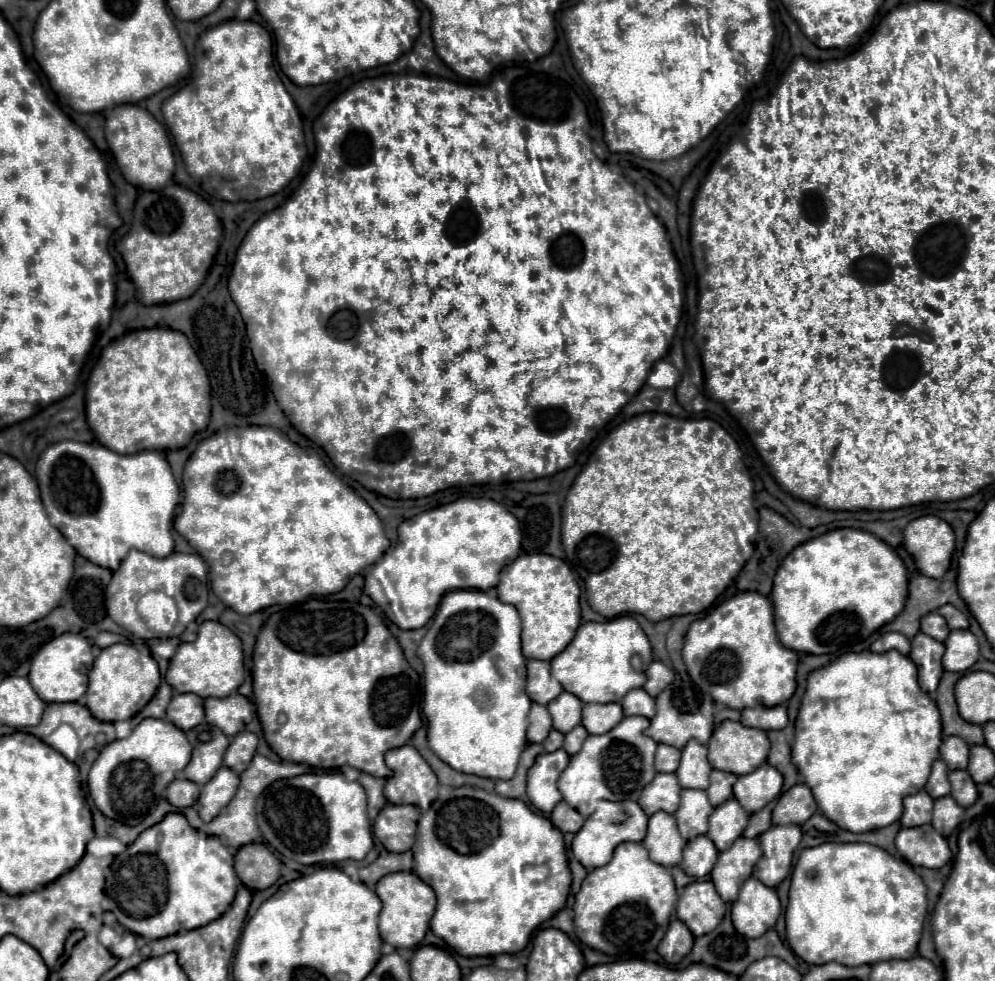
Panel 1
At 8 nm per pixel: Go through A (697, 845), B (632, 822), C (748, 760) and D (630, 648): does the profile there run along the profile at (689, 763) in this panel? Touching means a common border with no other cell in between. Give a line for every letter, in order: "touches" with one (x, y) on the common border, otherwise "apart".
A: apart
B: apart
C: touches (707, 757)
D: apart

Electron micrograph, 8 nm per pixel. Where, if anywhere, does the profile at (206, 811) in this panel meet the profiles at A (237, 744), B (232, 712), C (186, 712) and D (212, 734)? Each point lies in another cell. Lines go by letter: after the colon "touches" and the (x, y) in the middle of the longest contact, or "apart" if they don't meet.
A: touches (231, 769)
B: apart
C: apart
D: touches (211, 776)

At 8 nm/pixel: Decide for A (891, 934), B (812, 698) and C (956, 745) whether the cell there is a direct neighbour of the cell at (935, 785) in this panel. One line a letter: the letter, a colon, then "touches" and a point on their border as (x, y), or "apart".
A: apart
B: touches (930, 773)
C: touches (945, 763)

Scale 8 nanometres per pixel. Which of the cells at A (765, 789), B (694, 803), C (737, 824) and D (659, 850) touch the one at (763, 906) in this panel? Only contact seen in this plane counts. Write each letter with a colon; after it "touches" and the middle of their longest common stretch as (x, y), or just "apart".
A: apart
B: apart
C: apart
D: apart

